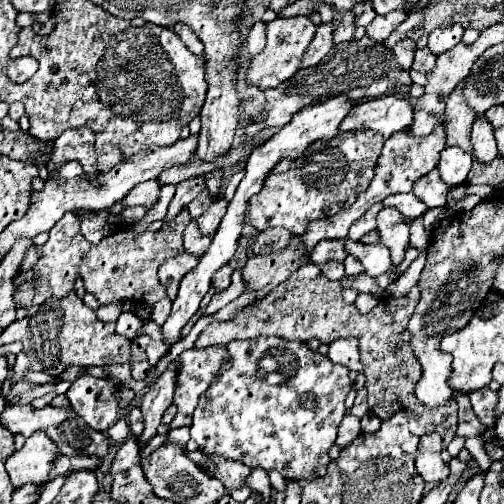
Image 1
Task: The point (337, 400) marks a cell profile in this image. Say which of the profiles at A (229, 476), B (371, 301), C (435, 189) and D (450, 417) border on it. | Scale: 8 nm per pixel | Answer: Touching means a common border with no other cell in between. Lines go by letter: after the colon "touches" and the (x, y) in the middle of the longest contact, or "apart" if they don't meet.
A: touches (231, 458)
B: apart
C: apart
D: touches (267, 335)

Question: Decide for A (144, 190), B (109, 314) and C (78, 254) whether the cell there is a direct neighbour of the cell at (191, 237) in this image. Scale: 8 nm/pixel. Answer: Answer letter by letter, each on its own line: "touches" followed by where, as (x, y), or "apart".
A: apart
B: apart
C: touches (183, 235)

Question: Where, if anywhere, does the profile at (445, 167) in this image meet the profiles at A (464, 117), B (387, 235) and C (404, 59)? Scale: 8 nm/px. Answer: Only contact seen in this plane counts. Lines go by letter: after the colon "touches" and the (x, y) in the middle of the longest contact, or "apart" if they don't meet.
A: touches (460, 148)
B: apart
C: apart

